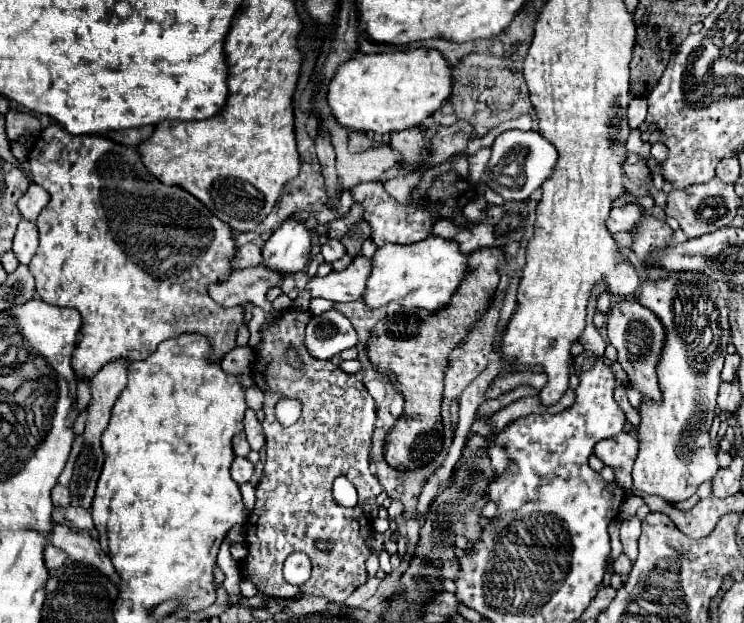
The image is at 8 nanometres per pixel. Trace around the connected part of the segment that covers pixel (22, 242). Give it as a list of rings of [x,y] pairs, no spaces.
[[[22,219],[18,223],[18,229],[16,229],[16,235],[14,235],[12,251],[16,253],[20,263],[28,265],[32,255],[36,253],[36,247],[38,247],[38,227],[36,227],[34,221]]]

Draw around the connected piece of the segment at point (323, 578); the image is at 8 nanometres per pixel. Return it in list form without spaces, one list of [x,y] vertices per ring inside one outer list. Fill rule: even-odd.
[[[300,309],[282,311],[266,329],[262,329],[260,333],[262,341],[256,347],[254,367],[260,371],[252,371],[252,375],[254,375],[256,387],[262,389],[264,393],[266,419],[262,427],[266,433],[266,465],[264,465],[264,475],[260,483],[256,485],[254,511],[244,523],[244,539],[248,547],[248,557],[240,563],[240,571],[246,579],[250,579],[258,587],[258,591],[272,597],[292,599],[298,593],[308,593],[308,595],[326,597],[328,601],[334,601],[334,603],[344,603],[352,595],[352,591],[360,587],[362,583],[366,583],[368,579],[366,559],[370,557],[370,547],[366,541],[372,539],[374,525],[364,515],[362,503],[368,497],[376,497],[382,493],[382,485],[378,477],[372,475],[370,459],[368,459],[368,447],[370,447],[370,439],[372,439],[372,431],[376,423],[376,405],[368,389],[364,387],[362,381],[358,381],[356,375],[350,375],[342,371],[340,367],[334,367],[330,359],[314,359],[306,351],[306,345],[302,343],[302,339],[304,339],[304,329],[310,317],[312,317],[310,311],[300,311]],[[288,345],[296,345],[306,365],[304,371],[292,371],[288,367],[284,359],[284,351]],[[282,399],[296,399],[302,403],[302,415],[290,427],[280,425],[280,421],[274,415],[274,407]],[[340,475],[344,475],[358,491],[358,505],[352,509],[344,509],[336,505],[332,499],[332,481]],[[318,541],[328,541],[332,545],[330,551],[318,551],[316,547]],[[294,551],[306,553],[312,561],[312,577],[300,587],[286,583],[282,577],[282,565],[286,557]]]

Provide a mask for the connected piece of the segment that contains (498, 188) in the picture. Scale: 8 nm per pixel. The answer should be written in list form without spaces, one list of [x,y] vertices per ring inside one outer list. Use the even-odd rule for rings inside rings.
[[[504,131],[492,145],[492,157],[480,185],[490,185],[506,201],[522,201],[550,177],[558,163],[558,151],[540,131]]]

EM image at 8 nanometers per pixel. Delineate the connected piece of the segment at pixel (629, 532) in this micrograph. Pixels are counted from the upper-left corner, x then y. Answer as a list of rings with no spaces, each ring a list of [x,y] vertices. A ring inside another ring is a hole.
[[[632,517],[622,523],[620,541],[624,545],[624,553],[634,561],[638,555],[638,537],[640,537],[640,519]]]

